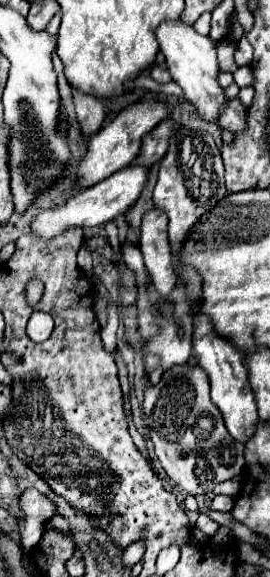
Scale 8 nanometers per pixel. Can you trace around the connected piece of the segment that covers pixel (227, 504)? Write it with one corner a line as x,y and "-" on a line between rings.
215,495
213,503
211,503
211,509
227,513
227,511
233,509
233,501
235,501
235,497
229,497
229,495

